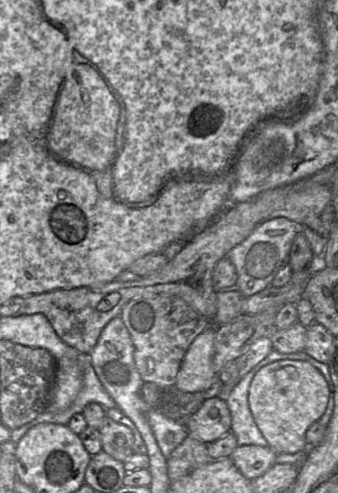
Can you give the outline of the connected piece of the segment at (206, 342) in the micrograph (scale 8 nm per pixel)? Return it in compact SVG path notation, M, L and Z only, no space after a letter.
M209 326L190 344L177 374L176 389L216 397L223 383L217 381L212 363L214 336L215 327Z

